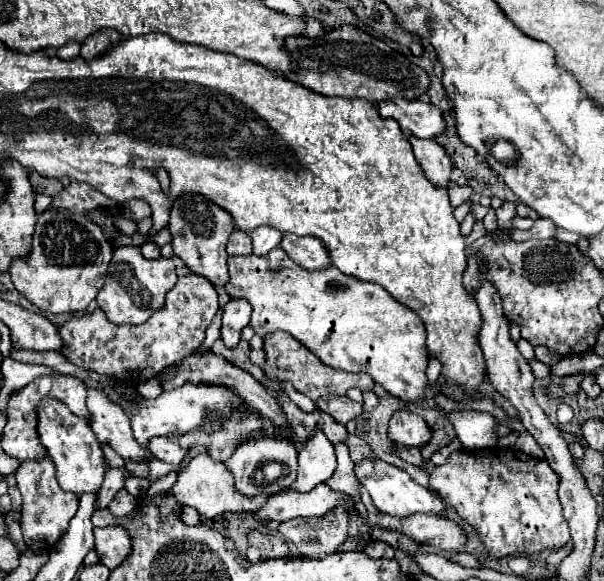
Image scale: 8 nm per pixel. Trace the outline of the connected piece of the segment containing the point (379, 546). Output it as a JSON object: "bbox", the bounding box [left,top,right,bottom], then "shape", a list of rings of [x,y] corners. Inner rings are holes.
{"bbox":[364,541,395,559],"shape":[[[375,541],[368,544],[364,552],[374,559],[377,558],[387,558],[394,559],[395,558],[395,549],[391,547],[388,543],[382,541]]]}

